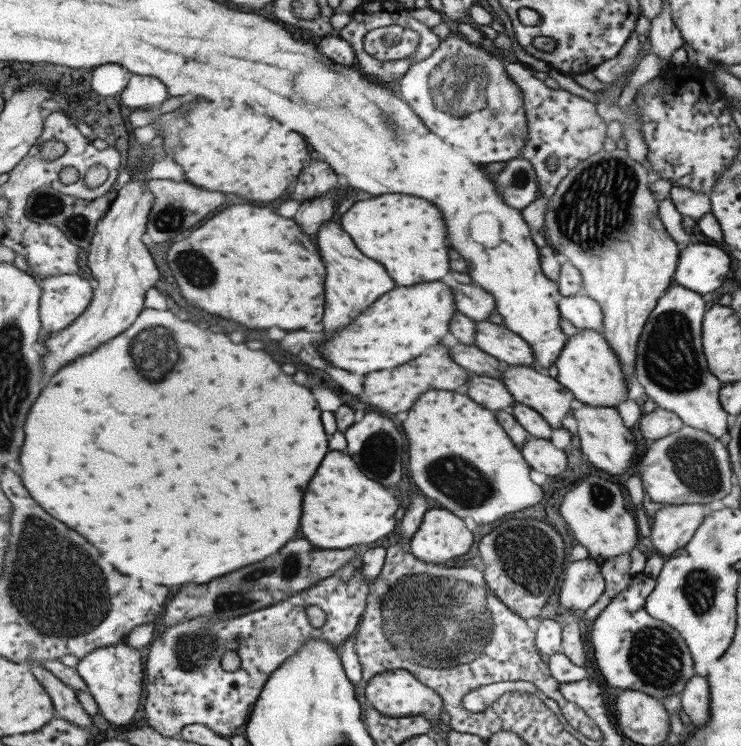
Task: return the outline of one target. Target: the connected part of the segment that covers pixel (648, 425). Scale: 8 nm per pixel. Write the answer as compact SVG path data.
M657 406L649 414L642 415L639 421L641 434L651 441L669 436L684 425L674 412Z

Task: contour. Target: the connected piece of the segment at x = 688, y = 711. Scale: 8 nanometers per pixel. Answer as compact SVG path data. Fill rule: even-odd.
M694 675L679 695L681 710L694 726L705 726L709 720L709 688L704 677Z

